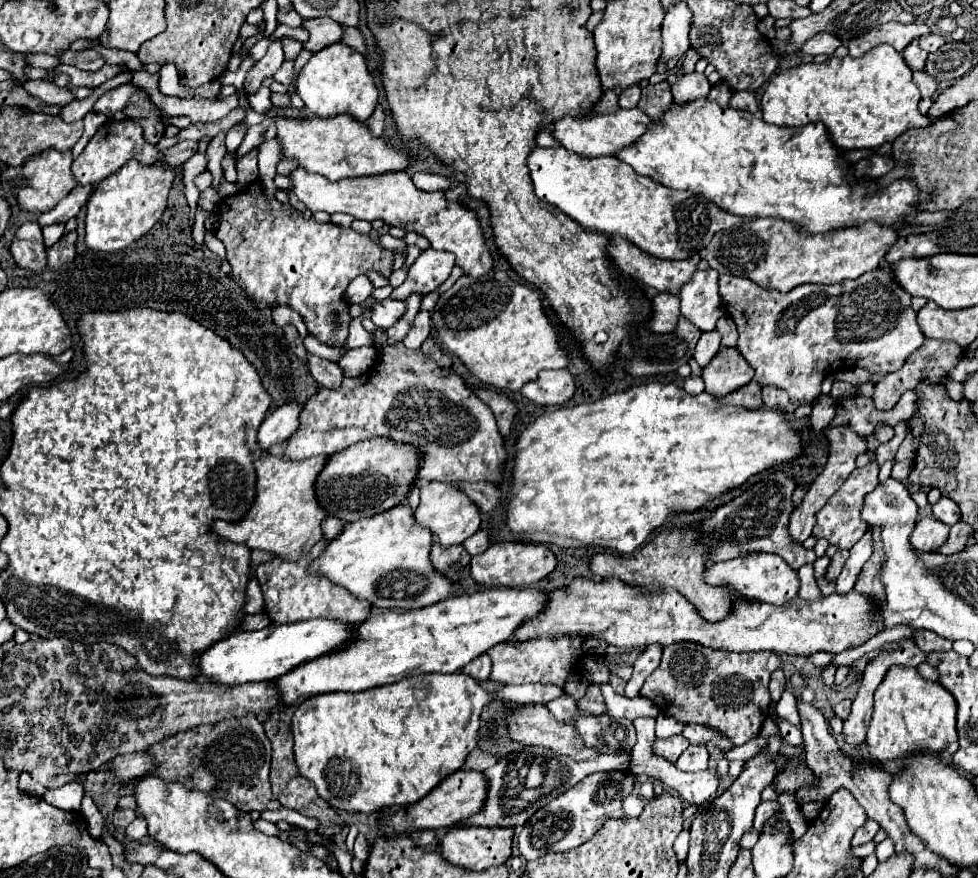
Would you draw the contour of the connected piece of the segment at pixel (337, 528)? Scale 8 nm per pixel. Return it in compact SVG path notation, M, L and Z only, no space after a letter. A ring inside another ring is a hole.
M328 517L324 523L322 523L322 531L324 531L324 537L326 539L336 539L344 529L344 521L338 519L338 517Z

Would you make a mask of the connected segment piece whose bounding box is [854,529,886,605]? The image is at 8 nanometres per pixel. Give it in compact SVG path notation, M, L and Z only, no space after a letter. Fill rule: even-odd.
M872 529L872 535L874 535L874 553L862 567L862 573L858 575L854 589L858 589L858 593L872 595L878 601L878 605L884 605L884 585L880 581L880 569L882 569L882 563L886 557L884 557L884 549L882 549L880 529Z

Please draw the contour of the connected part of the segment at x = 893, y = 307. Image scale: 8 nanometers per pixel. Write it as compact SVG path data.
M878 267L858 279L836 285L800 285L788 293L764 289L746 277L724 273L720 275L720 297L738 327L738 351L756 371L756 381L782 387L796 407L814 403L824 377L844 369L844 365L862 367L878 375L898 371L926 339L916 323L916 311L910 305L912 297L890 279L888 267Z

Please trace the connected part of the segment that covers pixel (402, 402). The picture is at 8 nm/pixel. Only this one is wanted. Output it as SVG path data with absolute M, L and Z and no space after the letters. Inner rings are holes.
M376 327L372 333L374 347L378 349L378 367L374 367L368 375L344 379L340 389L318 387L318 393L312 395L302 411L298 431L284 443L270 447L272 455L288 455L290 459L308 459L312 455L334 455L344 451L346 447L370 439L370 437L390 437L402 443L414 443L424 449L424 465L420 471L420 479L426 481L486 481L486 483L502 483L502 471L506 463L504 439L498 433L494 413L488 405L484 405L454 373L452 367L444 369L430 357L426 357L420 349L406 349L402 343L388 345L386 329Z

